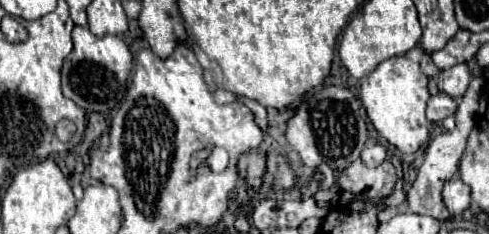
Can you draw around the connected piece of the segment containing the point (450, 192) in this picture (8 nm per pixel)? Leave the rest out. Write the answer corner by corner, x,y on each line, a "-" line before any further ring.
450,179
450,181
446,181
444,191
442,191
442,197
444,197
446,209
448,209
454,217
462,215
462,211
470,207
470,189
468,189
468,185
464,185
460,179

